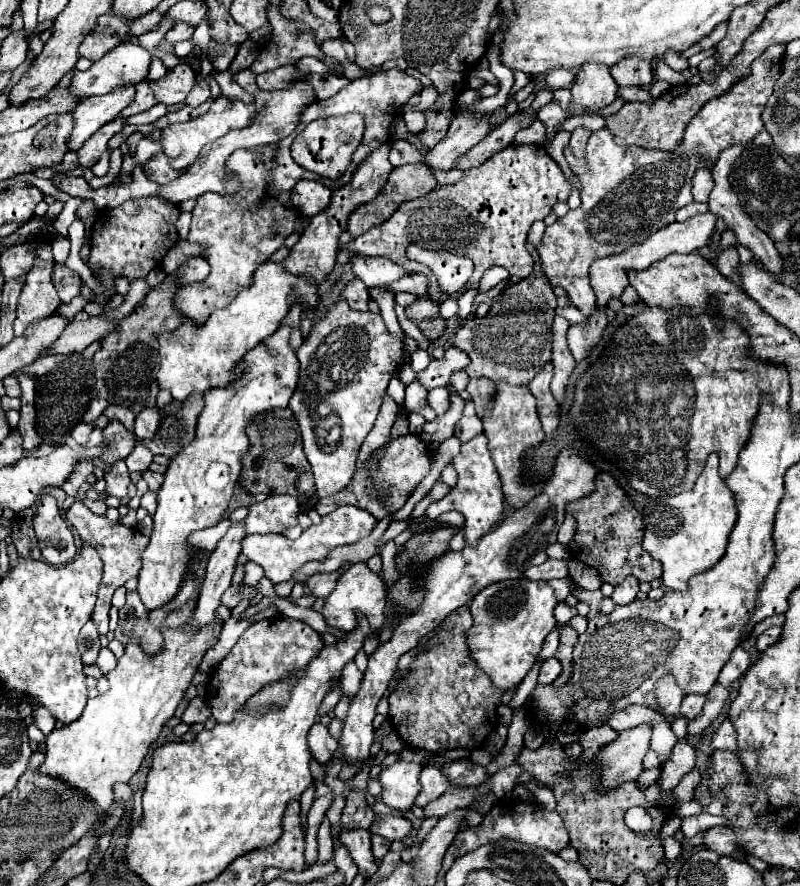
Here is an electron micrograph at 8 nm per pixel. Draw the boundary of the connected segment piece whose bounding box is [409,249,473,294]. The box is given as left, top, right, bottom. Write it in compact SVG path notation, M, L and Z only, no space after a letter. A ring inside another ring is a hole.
M413 249L411 251L416 256L421 256L423 251L423 257L409 259L415 259L415 261L424 264L437 276L437 282L439 282L439 288L441 288L443 294L459 292L473 274L473 262L469 262L469 258L465 258L465 256L441 254L441 252L431 252L431 250L423 249Z

